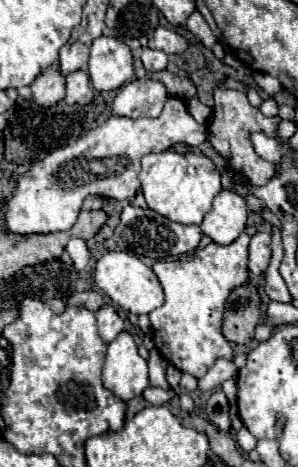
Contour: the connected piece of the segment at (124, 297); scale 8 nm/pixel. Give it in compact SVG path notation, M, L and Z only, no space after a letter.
M108 251L108 254L104 254L94 266L94 284L102 292L106 292L116 306L132 314L150 314L164 304L164 290L156 274L152 272L152 268L140 262L134 252Z

